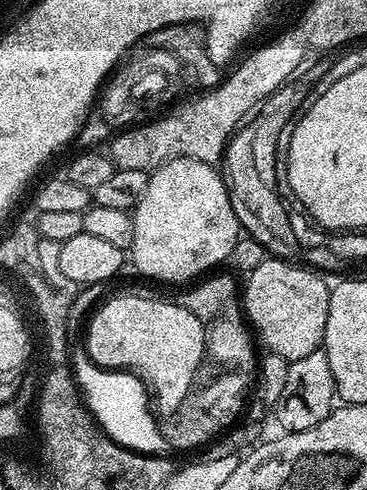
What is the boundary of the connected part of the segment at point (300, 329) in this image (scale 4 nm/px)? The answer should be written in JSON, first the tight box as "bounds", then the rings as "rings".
{"bounds":[241,258,331,362],"rings":[[[263,258],[241,288],[241,307],[267,352],[277,354],[288,362],[305,358],[323,347],[325,322],[329,318],[331,288],[315,272],[298,268],[295,262],[278,258]]]}

